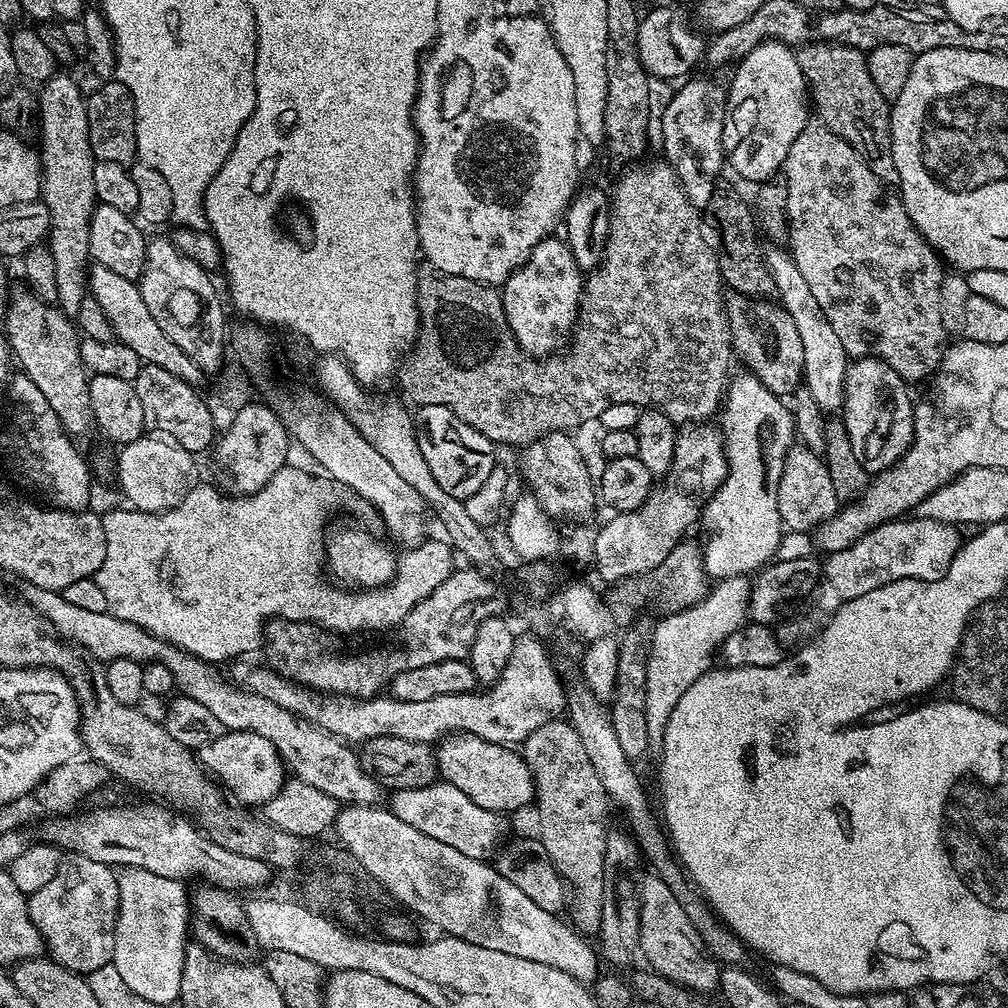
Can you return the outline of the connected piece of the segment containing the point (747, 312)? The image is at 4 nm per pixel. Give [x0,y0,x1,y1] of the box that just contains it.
[724,292,804,398]

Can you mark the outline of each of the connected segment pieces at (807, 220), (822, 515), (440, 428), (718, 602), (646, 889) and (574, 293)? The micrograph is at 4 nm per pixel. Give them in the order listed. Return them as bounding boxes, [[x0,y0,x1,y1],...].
[[782,118,950,382],[778,443,840,531],[415,406,498,501],[646,576,752,750],[639,874,721,994],[502,239,585,358]]

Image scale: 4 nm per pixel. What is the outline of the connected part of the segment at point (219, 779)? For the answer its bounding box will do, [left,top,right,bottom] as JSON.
[194,732,286,806]

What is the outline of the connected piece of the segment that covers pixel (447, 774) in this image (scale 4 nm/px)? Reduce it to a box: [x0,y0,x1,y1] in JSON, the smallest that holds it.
[434,732,534,814]

